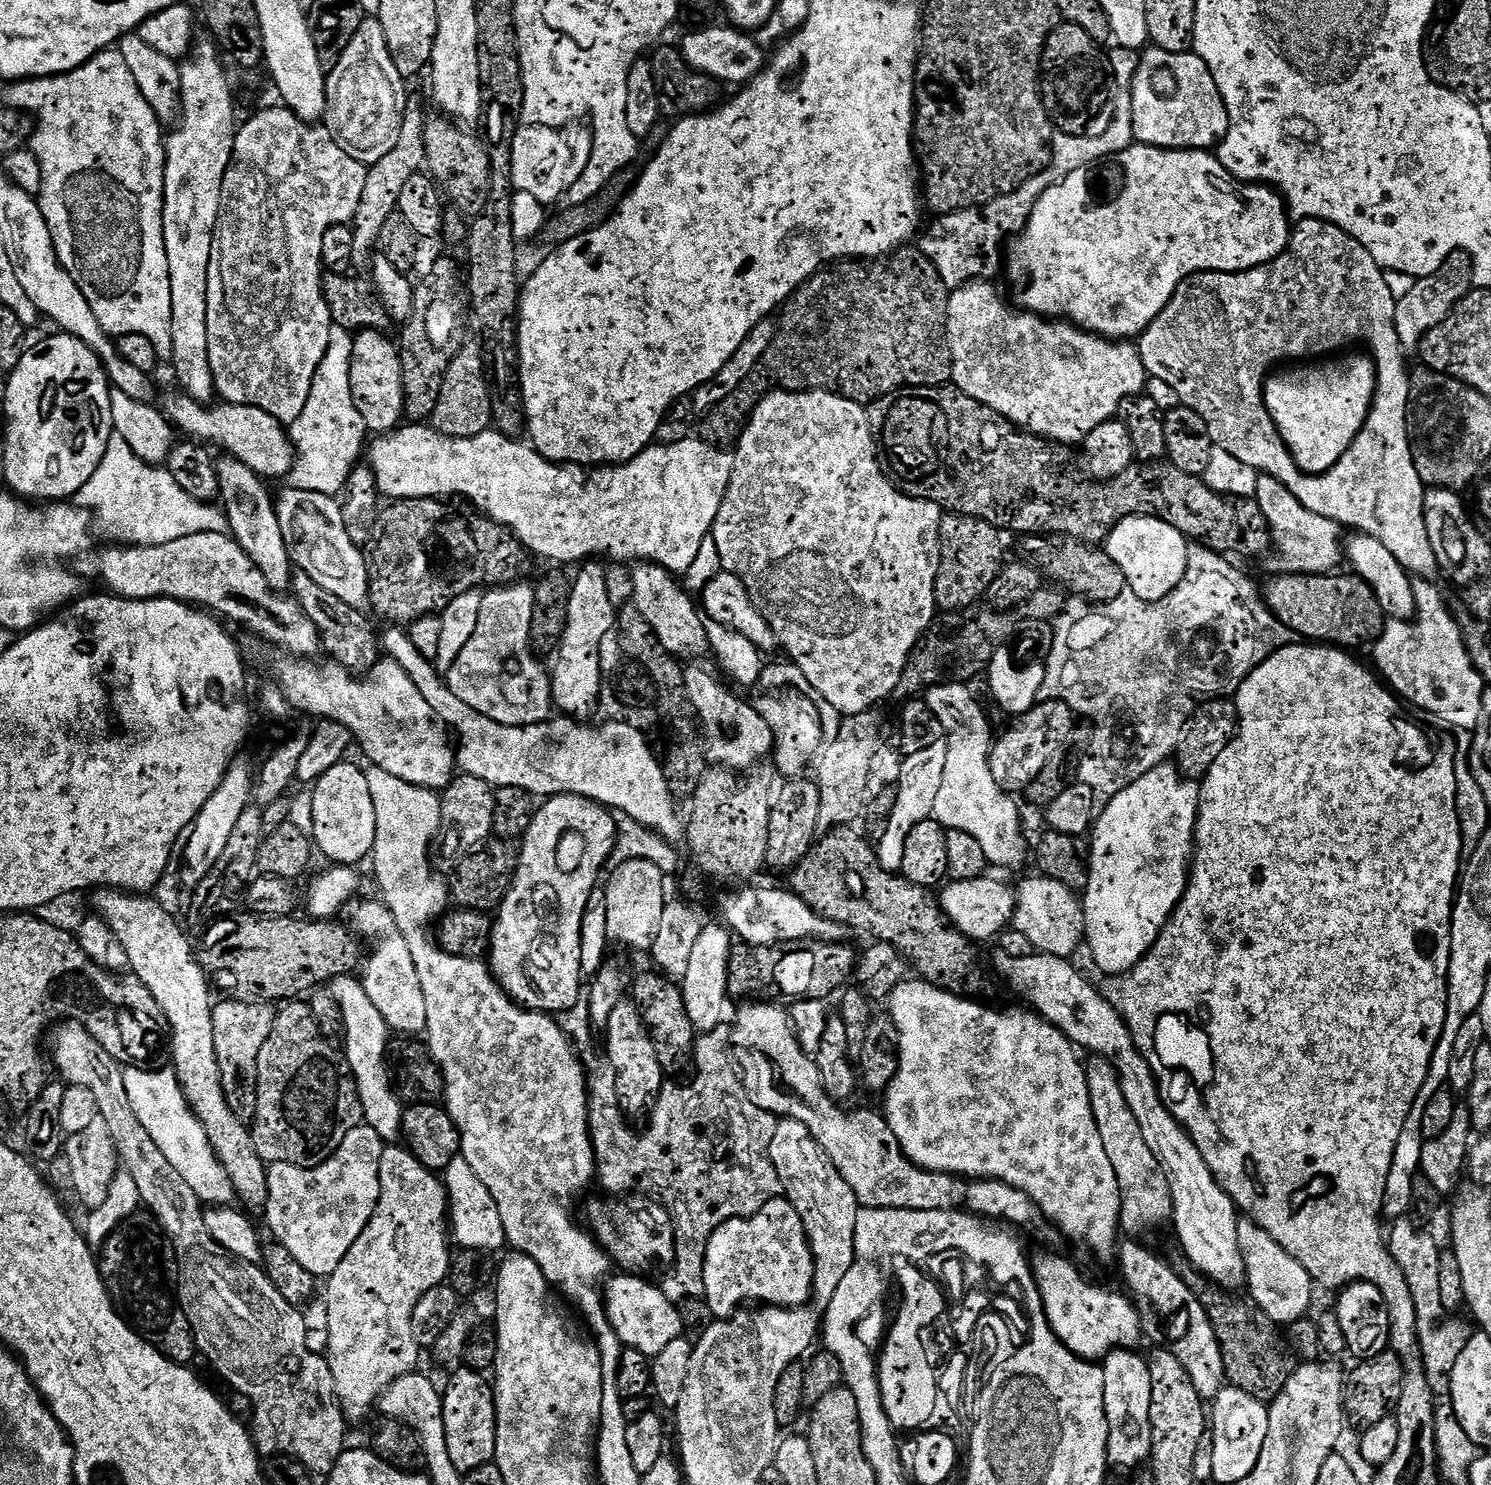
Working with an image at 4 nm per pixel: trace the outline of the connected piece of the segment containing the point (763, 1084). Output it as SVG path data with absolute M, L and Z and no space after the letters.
M748 1004L730 1029L734 1060L750 1102L763 1106L777 1118L802 1122L814 1134L818 1146L826 1150L838 1174L846 1178L846 1186L854 1190L861 1208L943 1212L965 1208L989 1221L1009 1220L1037 1232L1044 1240L1051 1238L1053 1225L1022 1190L1001 1180L967 1180L919 1168L902 1150L894 1130L879 1111L847 1112L847 1107L832 1100L822 1086L815 1059L801 1050L792 1017L785 1009L783 1012L776 1004Z

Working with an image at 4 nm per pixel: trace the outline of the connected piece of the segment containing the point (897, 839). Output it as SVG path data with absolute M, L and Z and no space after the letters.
M939 740L934 742L934 746L907 757L903 761L905 764L900 768L900 781L898 781L898 802L894 806L894 814L890 814L886 834L878 841L880 865L887 872L900 872L902 853L906 851L906 838L910 838L910 830L914 830L918 822L932 816L934 802L938 798L938 790L942 790L942 774L946 774L947 753L947 743Z

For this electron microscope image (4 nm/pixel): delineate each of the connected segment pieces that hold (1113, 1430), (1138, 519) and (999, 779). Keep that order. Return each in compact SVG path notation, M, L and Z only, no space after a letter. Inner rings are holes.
M1119 1347L1102 1362L1104 1369L1104 1405L1108 1423L1108 1462L1109 1465L1121 1464L1124 1468L1147 1465L1152 1454L1152 1422L1150 1420L1150 1370L1148 1360L1139 1356L1139 1351Z
M1131 516L1118 522L1106 541L1106 553L1121 567L1127 591L1148 604L1166 598L1180 585L1188 569L1189 547L1188 537L1153 516Z
M1044 700L1037 702L1029 712L1022 716L1015 717L1011 721L1012 725L1005 730L1004 733L999 733L998 739L993 743L991 762L992 773L994 774L994 782L1001 790L1009 794L1017 794L1023 788L1028 788L1044 771L1048 768L1048 763L1059 754L1064 748L1064 743L1072 736L1072 727L1078 723L1077 717L1072 711L1072 705L1067 704L1064 700Z

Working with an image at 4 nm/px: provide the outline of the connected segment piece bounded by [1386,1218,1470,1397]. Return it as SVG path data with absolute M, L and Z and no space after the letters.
M1401 1218L1391 1225L1390 1231L1386 1236L1388 1251L1398 1262L1402 1274L1406 1274L1406 1282L1410 1286L1410 1292L1414 1294L1414 1302L1418 1310L1418 1332L1420 1334L1420 1349L1424 1355L1424 1368L1428 1372L1428 1384L1437 1397L1447 1397L1452 1390L1452 1375L1454 1366L1458 1363L1458 1356L1462 1350L1466 1350L1466 1344L1470 1335L1468 1329L1469 1321L1454 1320L1458 1318L1449 1318L1442 1304L1442 1293L1438 1290L1438 1262L1442 1251L1441 1245L1436 1245L1436 1240L1425 1229L1414 1226L1409 1218Z

